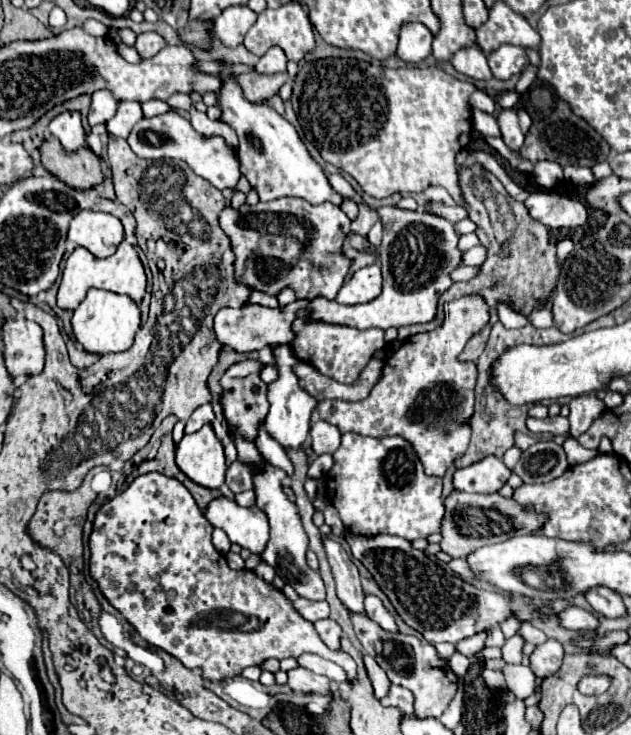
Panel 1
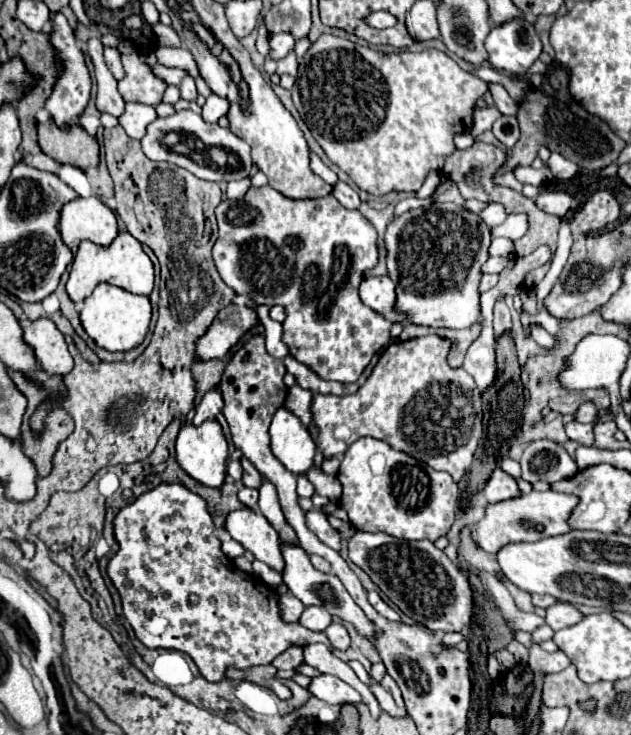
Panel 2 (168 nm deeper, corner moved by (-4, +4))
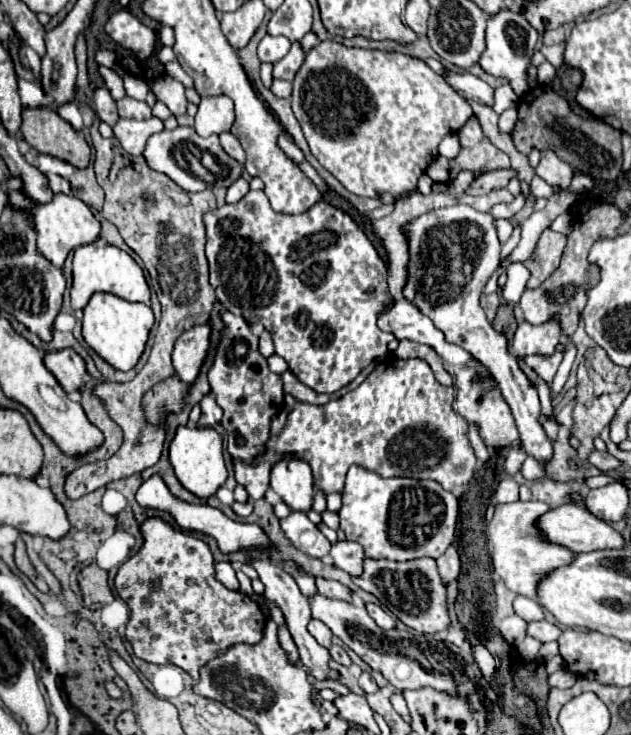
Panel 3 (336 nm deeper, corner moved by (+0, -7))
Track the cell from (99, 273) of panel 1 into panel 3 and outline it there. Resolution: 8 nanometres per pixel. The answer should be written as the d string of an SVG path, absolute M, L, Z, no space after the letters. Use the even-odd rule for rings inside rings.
M102 240L84 244L84 246L76 248L76 252L74 252L74 282L70 288L72 308L82 310L88 304L90 296L96 292L110 292L128 302L150 304L150 288L148 288L144 272L136 264L136 260L128 252L116 248L108 242L102 242Z

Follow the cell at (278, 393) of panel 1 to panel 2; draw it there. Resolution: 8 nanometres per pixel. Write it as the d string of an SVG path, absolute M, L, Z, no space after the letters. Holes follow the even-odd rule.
M280 407L270 425L272 453L292 473L306 475L314 465L316 443L308 429L286 407Z

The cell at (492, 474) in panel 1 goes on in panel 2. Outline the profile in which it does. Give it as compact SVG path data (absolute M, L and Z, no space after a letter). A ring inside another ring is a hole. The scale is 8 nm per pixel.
M496 467L492 477L486 481L482 495L486 497L488 503L498 503L498 501L506 501L512 497L520 497L520 489L510 475L506 475L500 467Z

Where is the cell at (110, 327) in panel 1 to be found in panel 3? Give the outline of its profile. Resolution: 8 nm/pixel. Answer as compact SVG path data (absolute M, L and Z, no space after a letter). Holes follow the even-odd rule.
M98 292L90 298L88 306L84 308L84 318L82 318L82 336L86 344L100 356L104 358L110 366L116 370L132 370L146 346L148 332L154 324L154 314L150 306L146 304L132 304L126 302L114 294L104 294Z

